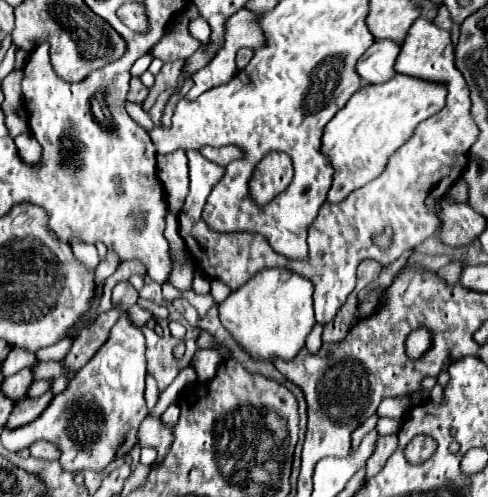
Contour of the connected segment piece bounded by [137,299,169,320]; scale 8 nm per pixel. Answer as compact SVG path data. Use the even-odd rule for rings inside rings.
M138 299L137 304L152 312L160 320L168 319L169 311L166 307L155 304L146 299Z

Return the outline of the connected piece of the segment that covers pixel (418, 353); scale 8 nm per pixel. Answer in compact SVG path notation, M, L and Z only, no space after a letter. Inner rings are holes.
M427 328L413 330L405 342L405 350L409 360L419 360L425 356L425 350L431 348L431 332Z

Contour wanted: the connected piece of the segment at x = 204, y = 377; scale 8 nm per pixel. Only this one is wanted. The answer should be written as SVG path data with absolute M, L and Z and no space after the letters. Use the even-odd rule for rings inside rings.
M199 350L197 356L193 358L193 364L197 368L199 382L207 384L209 380L213 380L213 376L221 364L221 356L217 350Z

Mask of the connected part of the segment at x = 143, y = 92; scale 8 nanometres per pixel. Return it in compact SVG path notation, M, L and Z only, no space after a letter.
M139 76L131 78L131 90L129 90L129 94L127 94L127 100L129 100L129 102L143 104L143 100L147 98L147 94L149 94L149 88L143 86L141 78L139 78Z

